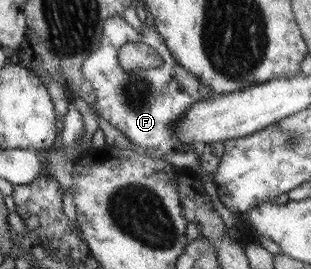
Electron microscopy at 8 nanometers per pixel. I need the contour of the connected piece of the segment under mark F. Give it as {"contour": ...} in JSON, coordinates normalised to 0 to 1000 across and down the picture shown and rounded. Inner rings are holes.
{"contour":[[[367,59],[347,67],[331,86],[331,100],[341,119],[322,149],[322,171],[296,197],[286,197],[283,212],[277,212],[264,234],[264,283],[270,283],[277,301],[305,331],[305,379],[296,383],[293,394],[309,424],[386,483],[418,528],[457,558],[511,554],[514,572],[633,565],[640,543],[588,532],[569,502],[563,502],[563,483],[608,405],[630,383],[650,375],[650,368],[678,364],[675,320],[643,301],[630,279],[592,257],[592,249],[566,230],[566,219],[553,208],[553,193],[540,186],[534,156],[527,156],[531,138],[521,138],[495,97],[473,100],[463,93],[457,112],[444,112],[412,89],[392,59]],[[405,160],[469,160],[469,167],[479,167],[489,182],[502,182],[511,212],[521,219],[518,238],[508,249],[476,257],[431,253],[431,260],[399,260],[379,230],[379,182],[386,182],[392,167],[405,167]]]}

